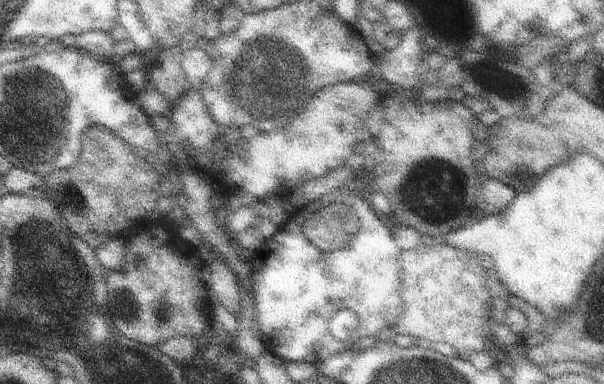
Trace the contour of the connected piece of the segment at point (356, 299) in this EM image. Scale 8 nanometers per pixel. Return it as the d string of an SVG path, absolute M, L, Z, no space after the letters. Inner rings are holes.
M342 187L342 189L336 189L336 193L330 193L322 197L320 201L314 201L306 205L304 209L298 209L294 215L288 217L284 227L274 237L268 237L262 241L260 249L254 253L250 261L250 277L254 281L254 287L252 287L254 305L256 305L256 315L258 315L256 319L258 319L262 343L270 353L280 357L284 363L292 361L292 363L316 365L338 353L354 349L362 337L378 337L382 329L392 329L402 317L402 301L400 301L400 253L402 251L396 245L394 235L388 233L388 225L380 223L378 217L374 215L374 209L370 207L370 199L366 195L354 197L354 193L356 191L352 191L350 187ZM342 201L346 201L356 211L360 229L346 249L326 255L306 239L304 223L318 209L332 205L332 203L342 203ZM340 309L352 311L358 317L358 327L354 329L348 341L340 341L332 337L328 329L334 313L338 313Z

